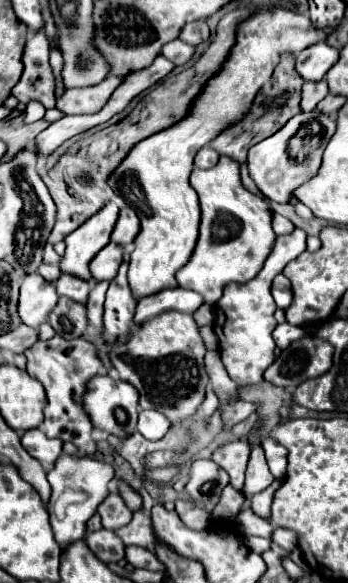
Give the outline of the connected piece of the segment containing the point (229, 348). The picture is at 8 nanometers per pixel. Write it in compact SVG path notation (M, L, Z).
M295 229L291 235L277 237L275 247L271 255L267 257L263 269L259 275L247 283L241 285L227 285L223 289L223 297L217 301L217 321L213 323L213 329L219 337L219 351L223 365L229 373L229 377L237 385L253 385L263 381L263 373L267 367L275 361L275 341L271 337L273 329L277 327L277 321L273 317L275 313L275 301L269 293L271 281L275 275L283 271L283 267L293 261L297 255L305 251L305 233L301 229Z

